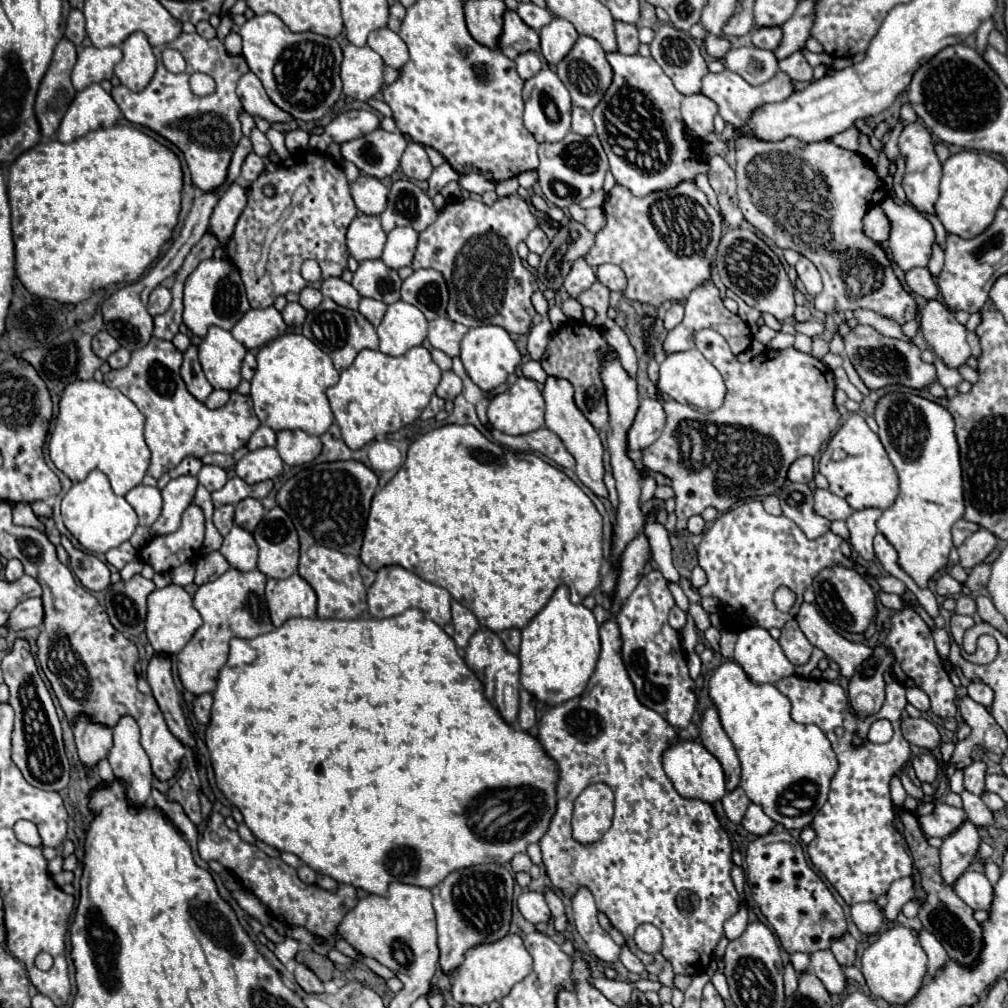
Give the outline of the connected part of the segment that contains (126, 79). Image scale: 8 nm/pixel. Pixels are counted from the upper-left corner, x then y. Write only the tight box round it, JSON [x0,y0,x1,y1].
[115,32,155,92]

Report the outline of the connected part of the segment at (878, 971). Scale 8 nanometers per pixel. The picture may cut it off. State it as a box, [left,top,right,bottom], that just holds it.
[861,926,927,1006]

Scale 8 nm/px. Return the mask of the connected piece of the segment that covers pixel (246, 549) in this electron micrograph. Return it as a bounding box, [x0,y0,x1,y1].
[221,526,257,572]

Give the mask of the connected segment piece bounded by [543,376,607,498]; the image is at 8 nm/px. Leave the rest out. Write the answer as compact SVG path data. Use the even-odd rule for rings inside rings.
M547 376L545 384L543 384L543 396L545 396L545 404L547 404L547 412L545 412L545 422L547 422L547 428L553 430L565 444L565 448L575 456L577 460L577 466L575 466L575 472L579 476L579 480L591 488L597 496L603 496L607 498L607 488L603 484L603 444L601 444L601 438L597 434L597 430L593 428L593 424L581 414L581 410L575 406L573 402L573 386L569 380L563 380L563 378L553 378L553 376Z

